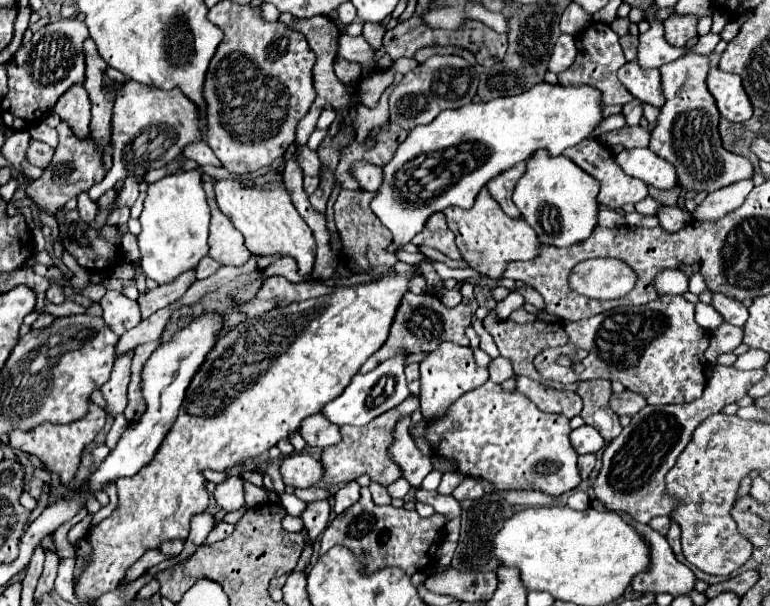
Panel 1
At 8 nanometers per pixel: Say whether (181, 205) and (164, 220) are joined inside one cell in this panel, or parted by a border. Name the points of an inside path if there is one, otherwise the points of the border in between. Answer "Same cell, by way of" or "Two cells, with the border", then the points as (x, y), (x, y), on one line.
Same cell, by way of (170, 209)

